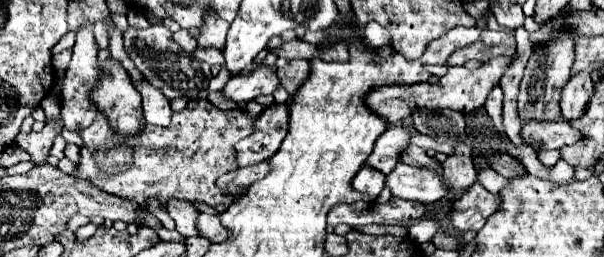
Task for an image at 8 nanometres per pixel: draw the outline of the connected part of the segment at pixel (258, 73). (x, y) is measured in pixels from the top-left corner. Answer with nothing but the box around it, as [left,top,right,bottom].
[222,67,280,103]

